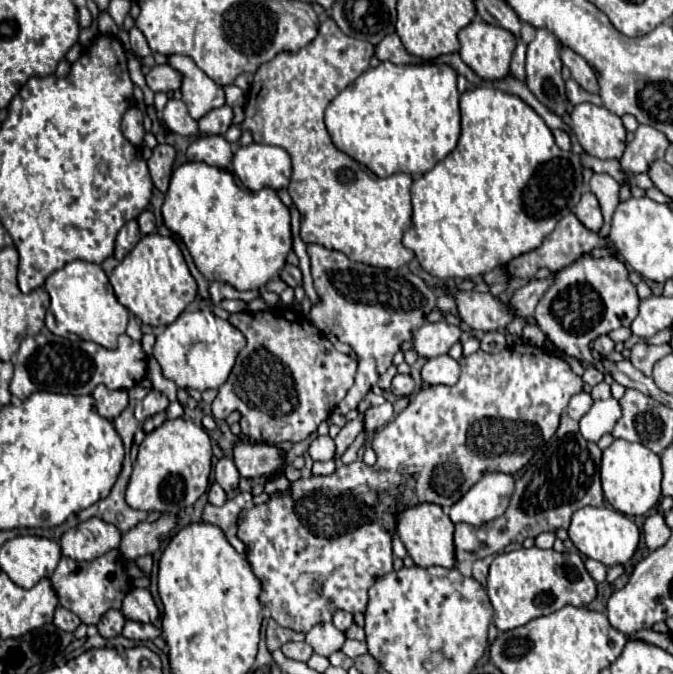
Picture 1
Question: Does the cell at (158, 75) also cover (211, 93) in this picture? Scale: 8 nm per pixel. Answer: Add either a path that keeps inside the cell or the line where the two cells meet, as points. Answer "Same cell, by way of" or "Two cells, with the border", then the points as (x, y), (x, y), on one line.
Two cells, with the border (167, 63), (169, 66), (171, 66), (171, 68), (174, 68), (178, 73), (181, 73), (182, 82), (180, 90)

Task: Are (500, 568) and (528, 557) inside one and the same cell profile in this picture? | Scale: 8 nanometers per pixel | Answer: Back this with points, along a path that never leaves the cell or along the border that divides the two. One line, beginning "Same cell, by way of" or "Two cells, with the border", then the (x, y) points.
Same cell, by way of (513, 556)

